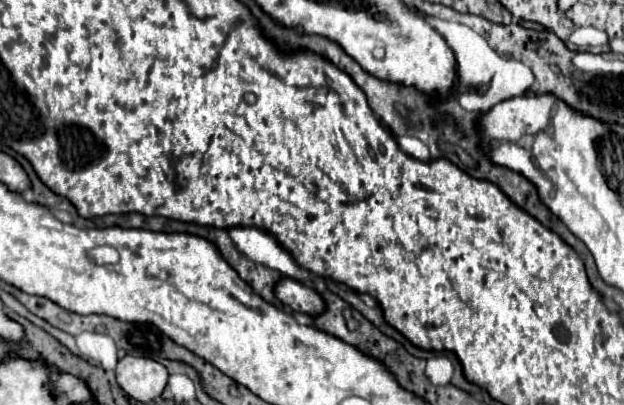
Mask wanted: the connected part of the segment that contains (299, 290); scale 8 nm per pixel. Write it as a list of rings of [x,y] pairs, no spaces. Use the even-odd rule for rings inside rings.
[[[280,278],[280,282],[276,282],[276,298],[292,310],[306,312],[310,316],[316,316],[324,310],[324,300],[320,294],[294,278]]]

